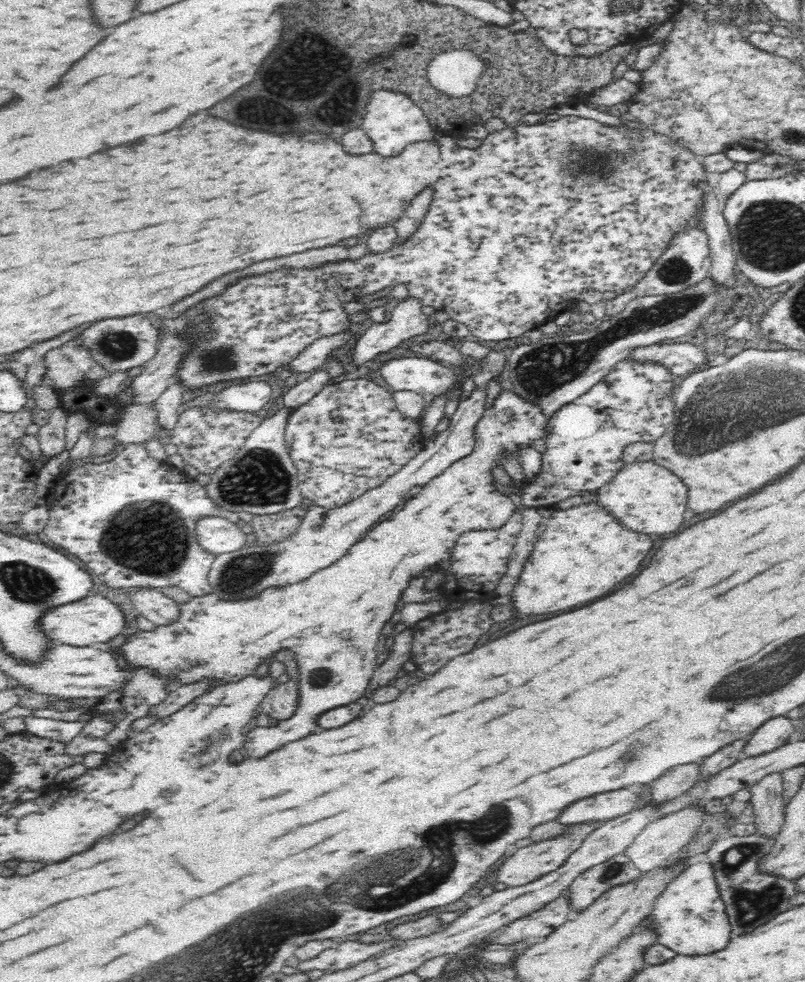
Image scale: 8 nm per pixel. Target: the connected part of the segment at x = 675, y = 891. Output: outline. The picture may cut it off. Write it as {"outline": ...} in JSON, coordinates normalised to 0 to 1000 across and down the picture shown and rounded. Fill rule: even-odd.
{"outline":[[[872,872],[853,880],[814,914],[809,939],[814,939],[819,960],[843,973],[877,973],[899,967],[909,955],[909,942],[902,920],[894,913],[887,881]]]}

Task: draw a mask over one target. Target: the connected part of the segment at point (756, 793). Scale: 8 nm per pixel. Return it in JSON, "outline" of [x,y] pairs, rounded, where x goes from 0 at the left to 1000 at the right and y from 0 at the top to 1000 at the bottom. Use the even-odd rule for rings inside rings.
{"outline":[[[970,787],[957,788],[930,802],[935,821],[939,848],[950,853],[963,853],[975,836],[974,798]]]}

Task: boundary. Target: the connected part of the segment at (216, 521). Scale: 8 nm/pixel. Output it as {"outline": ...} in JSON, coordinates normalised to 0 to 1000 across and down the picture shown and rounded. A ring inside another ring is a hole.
{"outline":[[[273,526],[248,527],[243,534],[247,553],[257,562],[268,565],[294,562],[312,554],[313,546],[303,544],[301,537]]]}

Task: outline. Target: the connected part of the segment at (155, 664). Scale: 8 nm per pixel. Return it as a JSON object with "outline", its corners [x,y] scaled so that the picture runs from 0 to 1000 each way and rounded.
{"outline":[[[629,393],[616,404],[607,407],[607,412],[596,426],[596,430],[589,440],[591,450],[589,460],[571,470],[564,470],[557,479],[552,479],[547,485],[537,487],[524,499],[513,506],[508,506],[499,519],[489,523],[487,532],[477,527],[465,538],[437,556],[437,560],[412,578],[398,580],[398,585],[388,587],[383,593],[373,594],[373,597],[361,596],[353,600],[337,600],[328,602],[320,609],[313,611],[298,611],[298,613],[278,613],[266,604],[252,608],[239,608],[234,613],[224,615],[225,627],[221,635],[214,637],[189,638],[184,643],[166,644],[163,642],[157,653],[144,665],[147,671],[166,678],[189,679],[199,685],[224,686],[217,690],[222,698],[241,697],[252,690],[266,689],[267,699],[282,695],[293,695],[309,686],[322,676],[333,675],[343,669],[345,664],[365,665],[369,674],[371,712],[365,727],[357,732],[342,733],[340,737],[330,733],[312,740],[304,746],[303,760],[311,770],[325,772],[335,768],[338,764],[373,754],[388,745],[395,743],[395,733],[410,723],[422,719],[430,719],[440,714],[448,714],[458,708],[458,700],[462,687],[467,682],[467,653],[482,629],[489,623],[489,615],[497,609],[499,601],[507,597],[509,587],[524,582],[527,578],[537,576],[537,572],[559,568],[561,556],[576,540],[601,540],[601,538],[622,537],[640,520],[641,511],[634,511],[631,507],[639,507],[634,500],[621,501],[611,497],[611,485],[609,477],[624,473],[626,460],[640,466],[646,455],[656,455],[663,448],[676,446],[680,425],[673,424],[672,418],[641,403]]]}

